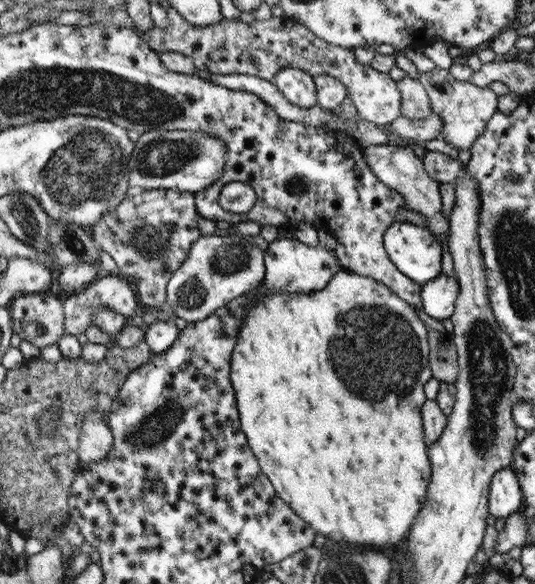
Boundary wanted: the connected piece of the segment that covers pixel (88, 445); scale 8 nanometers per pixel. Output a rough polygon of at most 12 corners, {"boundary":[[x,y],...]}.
{"boundary":[[100,410],[86,414],[77,448],[82,463],[107,457],[114,443]]}

